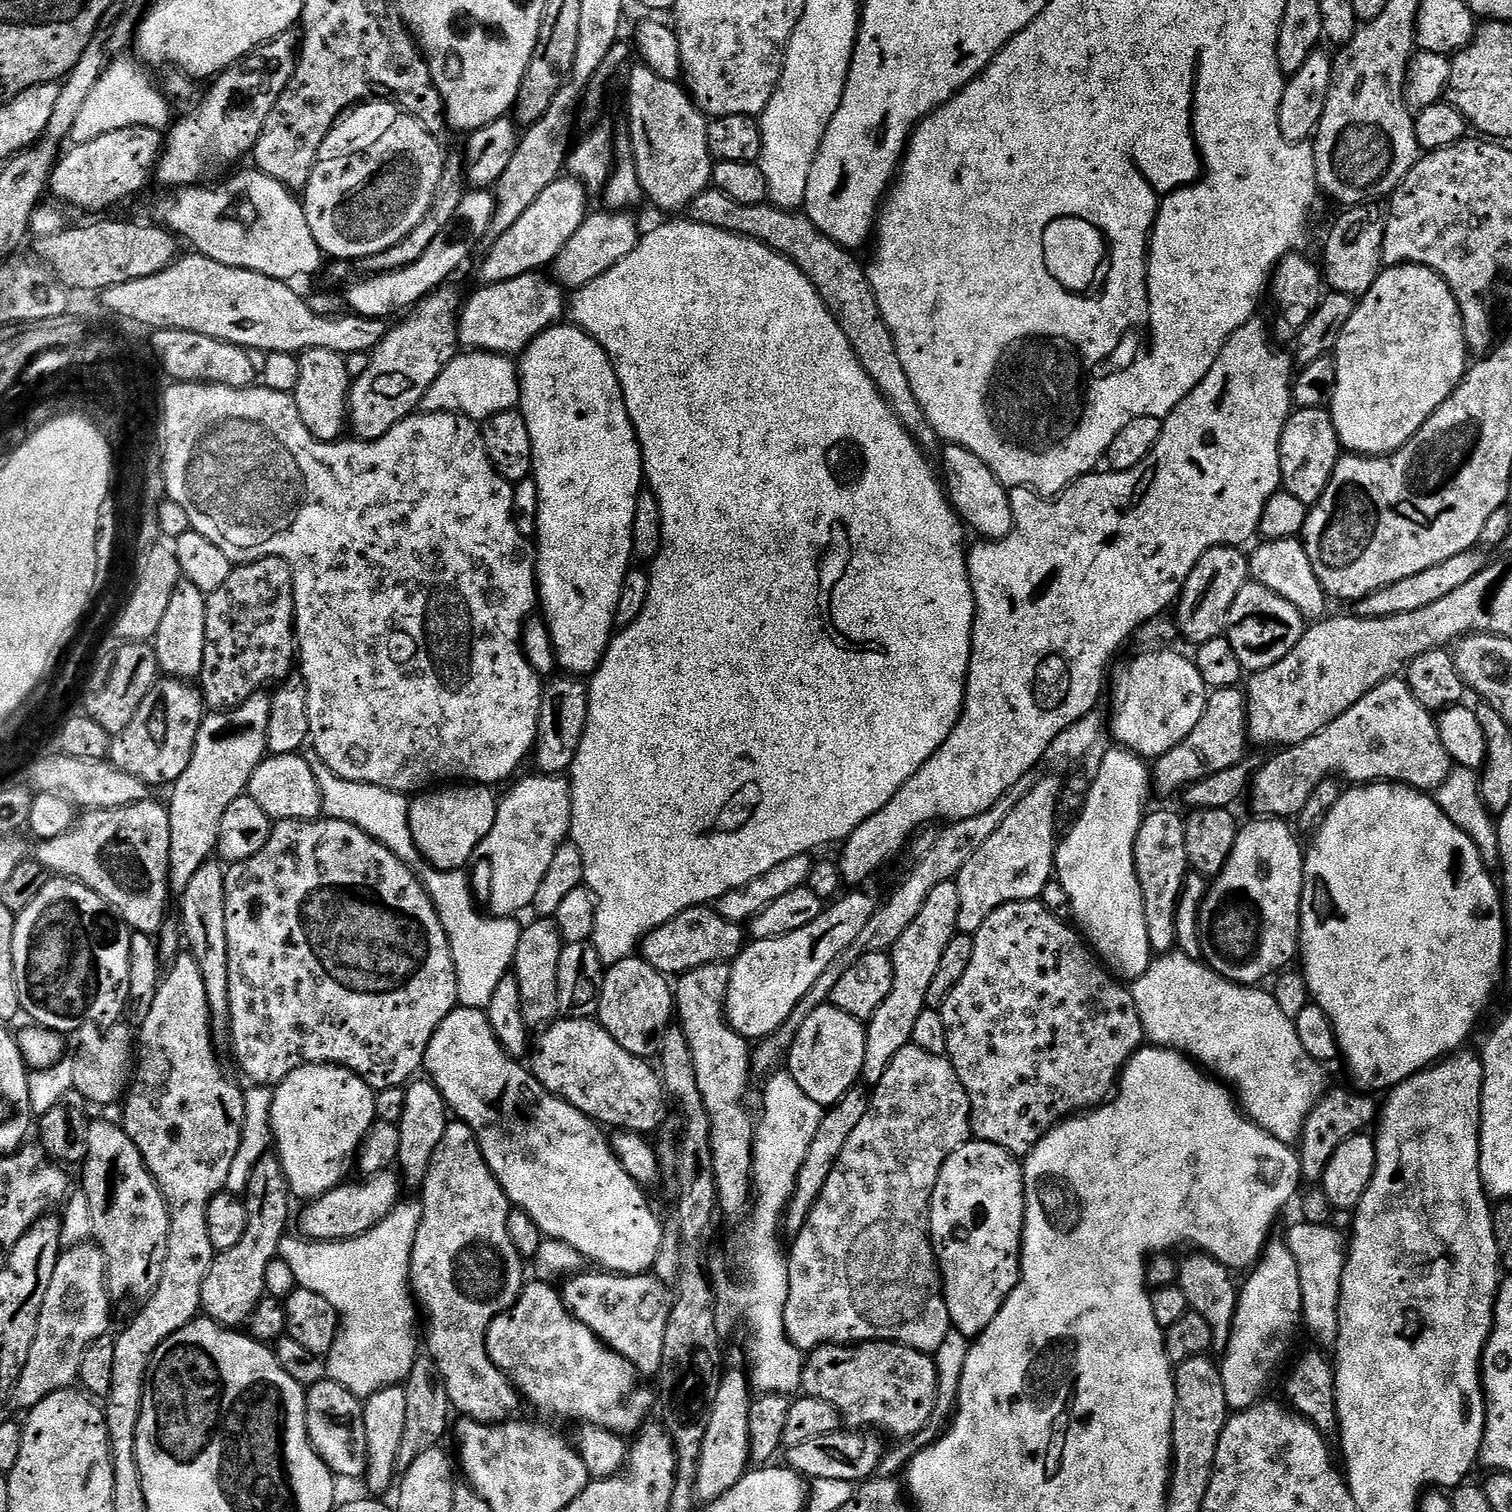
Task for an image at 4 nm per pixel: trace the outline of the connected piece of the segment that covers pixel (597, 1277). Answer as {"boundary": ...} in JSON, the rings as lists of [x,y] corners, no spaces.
{"boundary":[[[604,1270],[585,1271],[563,1281],[562,1295],[564,1305],[582,1322],[607,1348],[612,1348],[622,1358],[626,1358],[635,1366],[641,1377],[659,1377],[662,1366],[662,1345],[666,1343],[666,1322],[670,1318],[673,1293],[656,1277],[656,1274],[639,1276],[622,1276],[609,1274]]]}

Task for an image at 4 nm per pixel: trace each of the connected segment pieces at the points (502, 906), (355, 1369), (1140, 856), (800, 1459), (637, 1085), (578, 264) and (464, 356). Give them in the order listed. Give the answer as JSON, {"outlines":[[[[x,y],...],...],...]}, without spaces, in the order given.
{"outlines":[[[[535,775],[517,779],[511,785],[513,788],[502,796],[496,805],[494,826],[490,826],[490,834],[486,834],[478,849],[479,855],[488,859],[488,868],[492,871],[487,911],[497,918],[516,918],[523,908],[532,908],[534,894],[538,894],[538,886],[542,886],[554,854],[558,854],[560,845],[570,836],[571,783],[563,775]]],[[[404,1198],[394,1206],[394,1210],[390,1210],[390,1214],[386,1214],[386,1218],[382,1218],[382,1222],[378,1222],[378,1226],[374,1226],[374,1230],[370,1230],[358,1238],[350,1238],[349,1240],[306,1240],[299,1234],[285,1234],[280,1240],[279,1258],[282,1262],[286,1262],[287,1266],[290,1266],[297,1285],[306,1290],[314,1290],[314,1294],[322,1294],[322,1298],[326,1298],[326,1302],[330,1302],[330,1306],[334,1306],[334,1310],[340,1315],[338,1338],[326,1358],[328,1365],[327,1379],[338,1382],[338,1386],[350,1390],[350,1394],[355,1396],[367,1398],[378,1394],[378,1390],[383,1388],[395,1388],[403,1385],[416,1361],[418,1355],[418,1349],[416,1349],[416,1312],[418,1316],[418,1308],[414,1303],[410,1287],[410,1258],[414,1254],[414,1238],[418,1238],[418,1226],[422,1226],[423,1213],[424,1205],[419,1199],[408,1200],[408,1198]]],[[[1149,811],[1140,823],[1138,838],[1134,842],[1134,866],[1138,874],[1138,886],[1142,886],[1146,934],[1150,934],[1152,951],[1156,954],[1171,952],[1178,944],[1178,904],[1190,871],[1185,817],[1176,812]]],[[[841,1430],[834,1434],[822,1434],[822,1438],[810,1438],[787,1449],[787,1467],[809,1481],[834,1479],[855,1485],[875,1477],[879,1463],[886,1451],[885,1437],[872,1430]]],[[[557,1018],[547,1025],[539,1036],[540,1041],[537,1044],[535,1041],[534,1044],[530,1071],[546,1091],[561,1096],[563,1100],[570,1102],[570,1106],[582,1110],[582,1114],[586,1114],[589,1120],[595,1120],[597,1124],[612,1130],[652,1134],[663,1122],[666,1093],[657,1069],[653,1065],[651,1068],[647,1059],[622,1050],[622,1046],[618,1046],[618,1042],[614,1042],[614,1038],[610,1038],[610,1034],[606,1034],[606,1030],[595,1019]]],[[[593,211],[585,216],[582,226],[578,226],[578,230],[574,230],[570,242],[566,242],[566,246],[562,246],[562,250],[550,265],[551,275],[556,283],[565,290],[581,288],[594,282],[594,278],[606,274],[606,270],[610,270],[615,264],[622,262],[622,258],[626,258],[626,254],[630,254],[630,250],[634,250],[634,246],[640,240],[642,228],[636,225],[636,220],[632,217],[635,215],[629,214],[627,211],[599,211]]],[[[462,352],[443,368],[442,374],[431,384],[420,399],[423,412],[450,412],[483,422],[500,414],[513,411],[520,403],[519,369],[511,357],[494,352]]]]}

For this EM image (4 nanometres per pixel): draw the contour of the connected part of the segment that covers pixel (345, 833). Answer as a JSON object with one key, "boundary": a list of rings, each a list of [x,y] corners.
{"boundary":[[[319,818],[314,820],[281,820],[273,823],[272,833],[266,846],[262,846],[262,850],[258,850],[258,854],[254,854],[254,858],[246,858],[242,862],[231,865],[224,873],[224,881],[226,882],[226,946],[228,947],[228,965],[230,966],[230,1016],[232,1018],[230,1048],[236,1051],[236,1060],[240,1063],[241,1070],[252,1079],[251,1083],[256,1086],[275,1086],[282,1083],[290,1073],[298,1070],[304,1064],[338,1064],[341,1068],[348,1068],[357,1076],[362,1076],[376,1092],[391,1088],[404,1088],[423,1069],[426,1050],[430,1046],[430,1038],[434,1038],[438,1026],[442,1026],[444,1019],[457,1008],[460,1002],[458,978],[456,977],[450,942],[446,938],[446,930],[438,918],[438,910],[429,898],[428,891],[424,888],[420,877],[409,870],[386,846],[382,846],[382,842],[370,838],[370,834],[366,834],[358,826],[341,820]]]}

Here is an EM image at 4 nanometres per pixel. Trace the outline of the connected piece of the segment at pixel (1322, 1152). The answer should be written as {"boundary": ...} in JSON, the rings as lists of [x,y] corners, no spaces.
{"boundary":[[[1333,1087],[1331,1090],[1326,1091],[1305,1122],[1304,1133],[1298,1141],[1300,1174],[1305,1181],[1323,1181],[1324,1171],[1334,1152],[1350,1137],[1367,1133],[1369,1131],[1368,1127],[1371,1124],[1373,1127],[1377,1123],[1377,1097],[1363,1090],[1349,1088],[1334,1089]]]}

